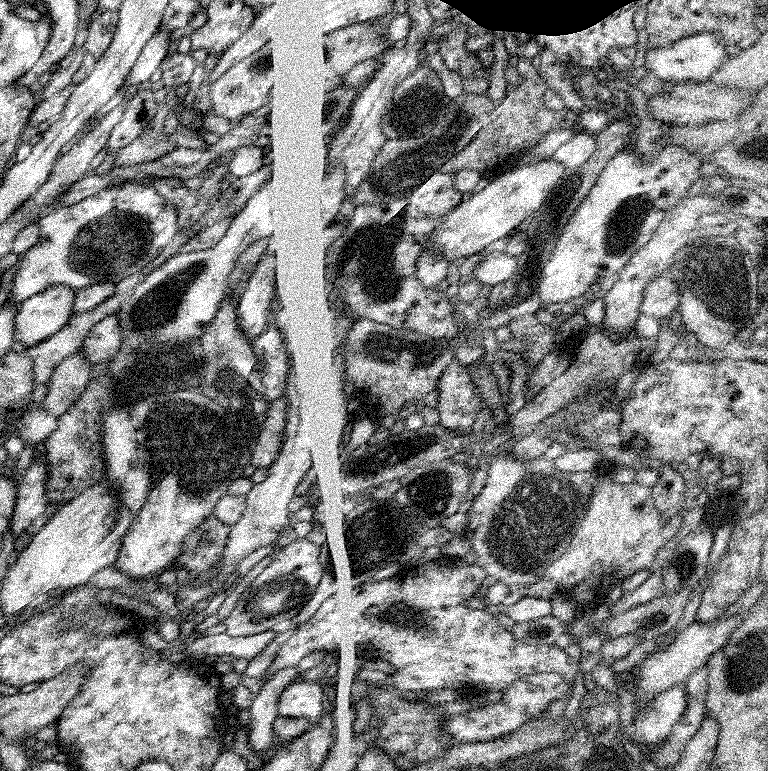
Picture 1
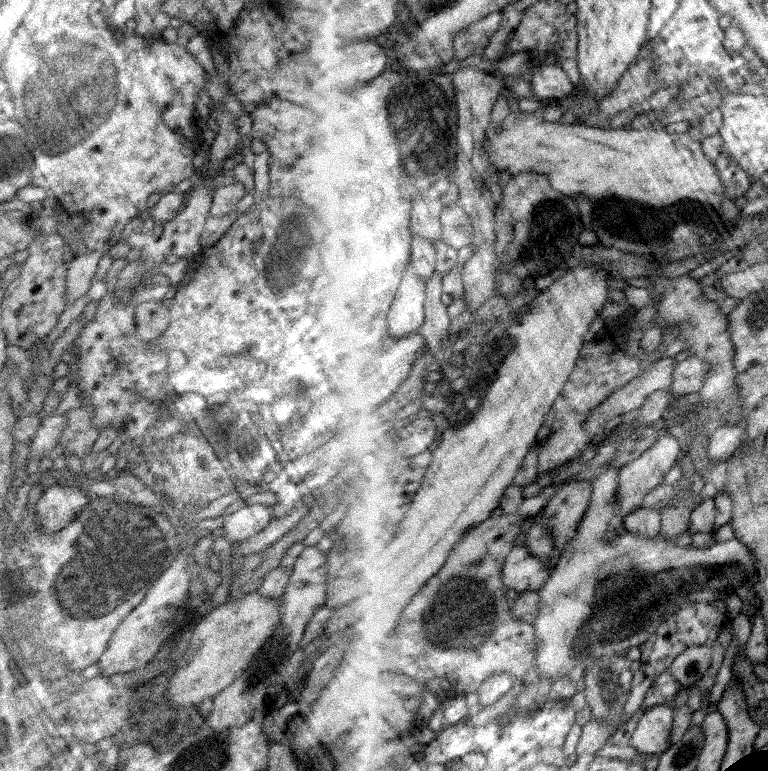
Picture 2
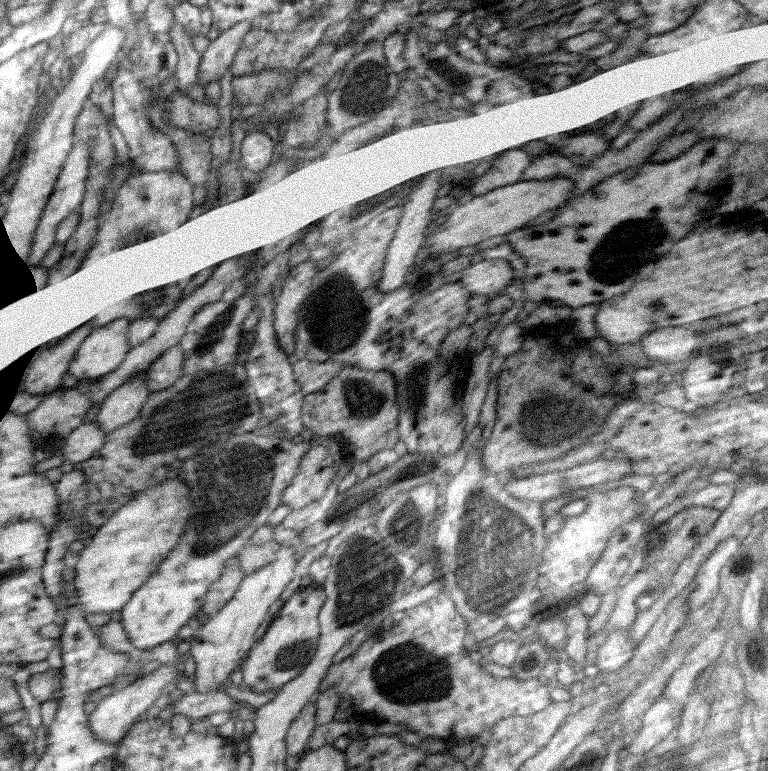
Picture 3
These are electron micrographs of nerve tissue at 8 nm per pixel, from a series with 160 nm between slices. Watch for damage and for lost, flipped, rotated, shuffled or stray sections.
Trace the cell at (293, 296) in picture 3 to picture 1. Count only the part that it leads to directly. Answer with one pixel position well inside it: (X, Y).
(254, 309)

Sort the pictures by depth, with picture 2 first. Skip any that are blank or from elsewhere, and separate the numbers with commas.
2, 3, 1

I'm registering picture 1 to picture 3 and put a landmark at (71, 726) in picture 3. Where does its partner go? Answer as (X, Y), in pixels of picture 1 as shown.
(21, 696)

